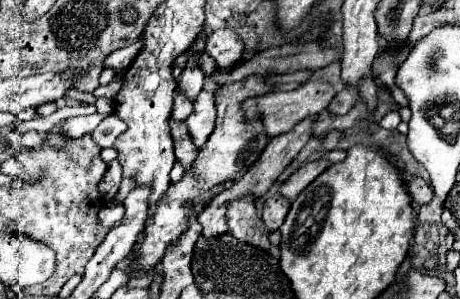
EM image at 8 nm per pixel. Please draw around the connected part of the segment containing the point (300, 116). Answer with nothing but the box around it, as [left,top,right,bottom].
[243,80,337,138]

